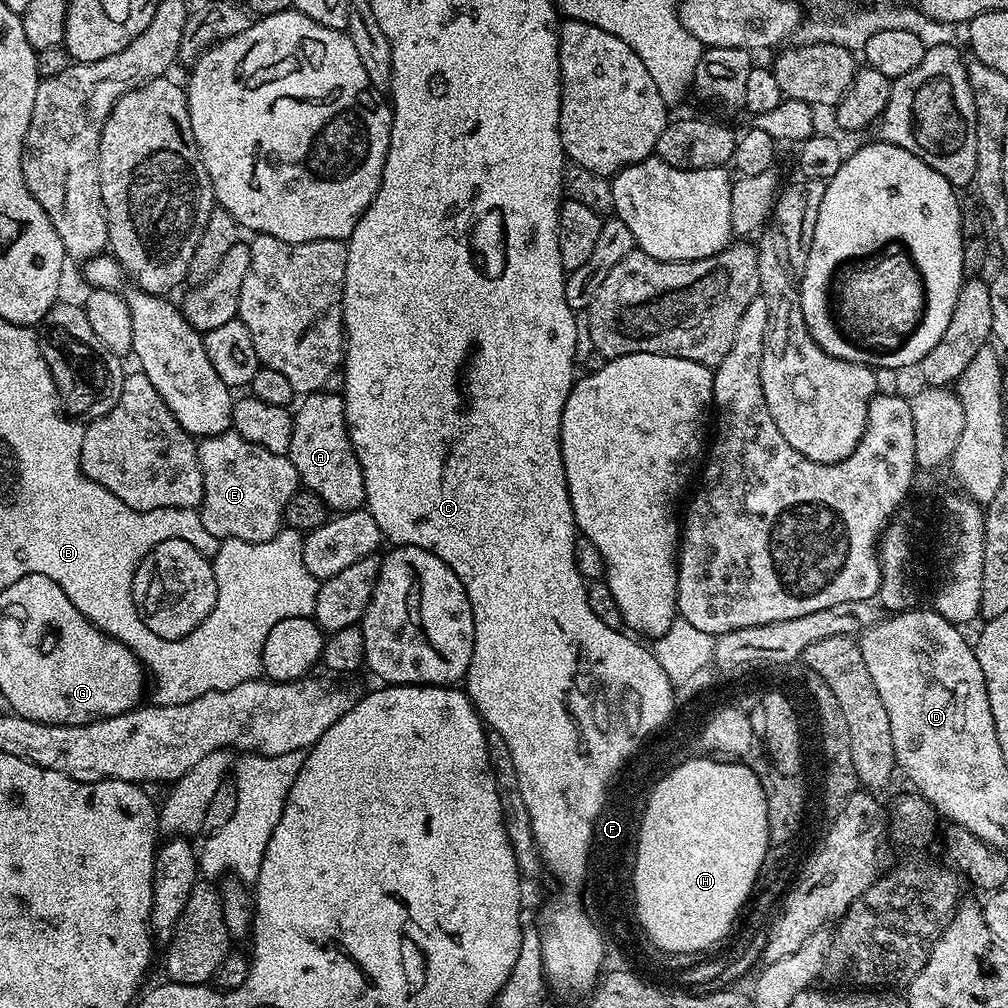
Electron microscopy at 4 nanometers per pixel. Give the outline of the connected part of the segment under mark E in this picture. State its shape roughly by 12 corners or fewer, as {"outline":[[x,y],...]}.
{"outline":[[235,430],[196,453],[202,526],[264,543],[301,487],[287,456]]}

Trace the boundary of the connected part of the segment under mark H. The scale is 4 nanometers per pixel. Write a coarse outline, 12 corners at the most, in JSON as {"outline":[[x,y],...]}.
{"outline":[[677,763],[651,795],[640,912],[666,948],[726,929],[764,852],[745,764]]}

